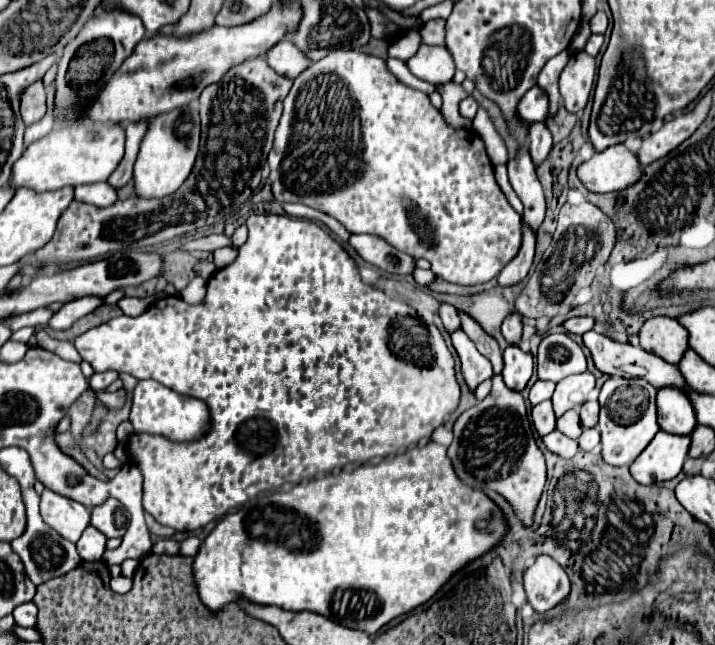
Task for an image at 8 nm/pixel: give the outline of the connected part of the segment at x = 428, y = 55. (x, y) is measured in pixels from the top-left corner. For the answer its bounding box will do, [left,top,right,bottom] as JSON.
[408,44,456,86]

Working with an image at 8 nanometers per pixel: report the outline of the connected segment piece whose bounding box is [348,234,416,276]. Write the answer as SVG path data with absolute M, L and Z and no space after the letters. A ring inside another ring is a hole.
M352 234L348 244L372 266L384 270L386 274L394 276L406 276L412 274L416 268L416 260L410 258L410 254L404 254L390 246L384 238L378 238L374 234Z

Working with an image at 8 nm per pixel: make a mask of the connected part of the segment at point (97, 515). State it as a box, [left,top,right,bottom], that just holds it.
[92,498,130,538]

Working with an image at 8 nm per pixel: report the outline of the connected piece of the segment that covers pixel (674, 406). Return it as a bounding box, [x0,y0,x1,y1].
[656,386,698,436]

